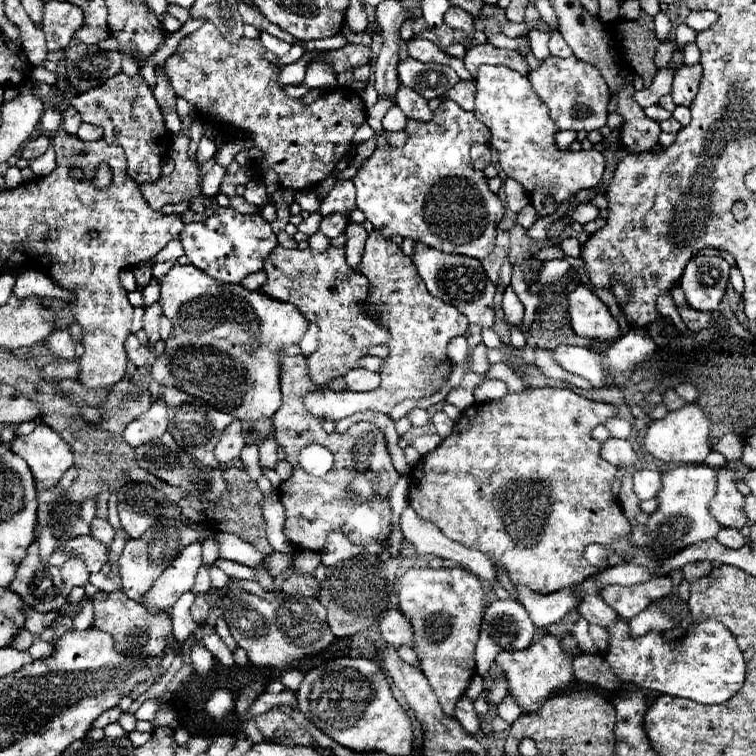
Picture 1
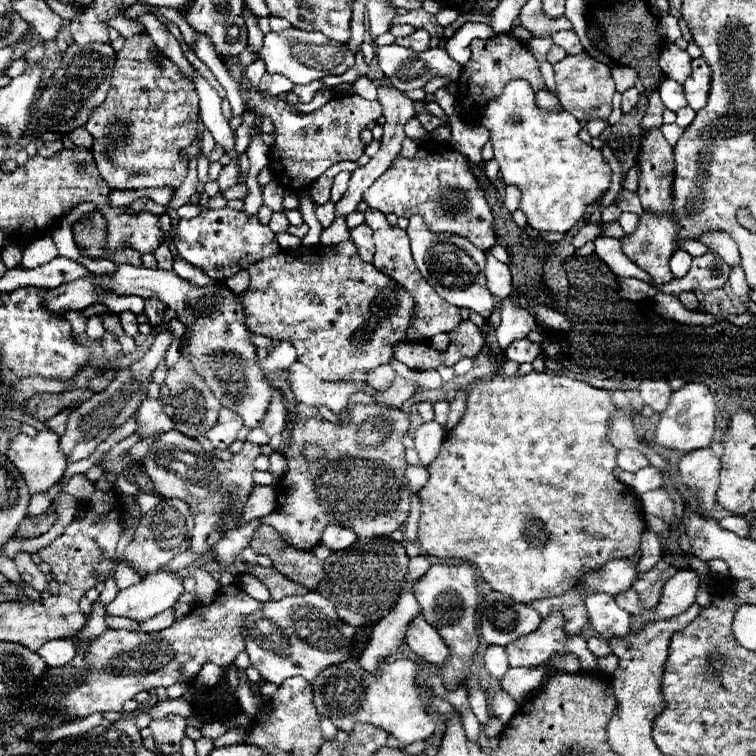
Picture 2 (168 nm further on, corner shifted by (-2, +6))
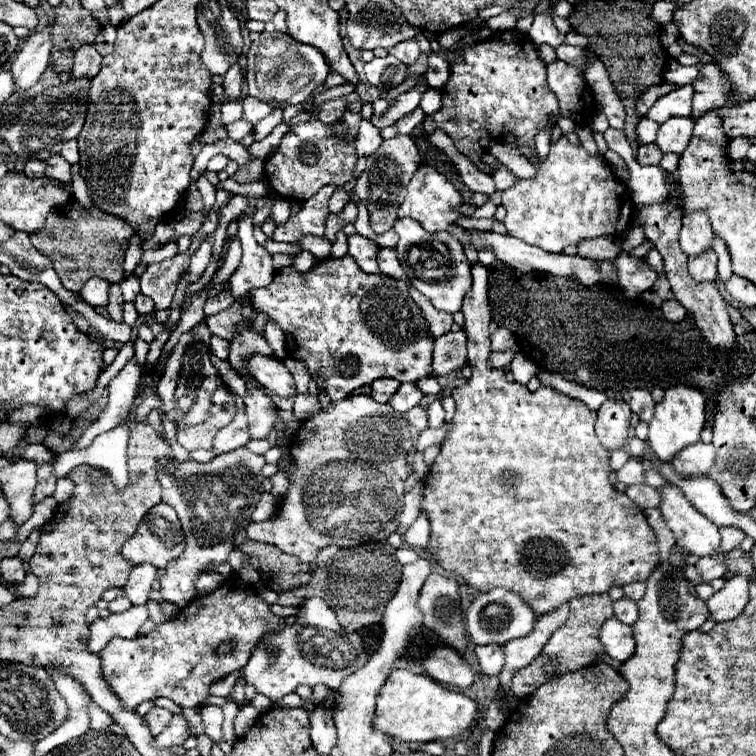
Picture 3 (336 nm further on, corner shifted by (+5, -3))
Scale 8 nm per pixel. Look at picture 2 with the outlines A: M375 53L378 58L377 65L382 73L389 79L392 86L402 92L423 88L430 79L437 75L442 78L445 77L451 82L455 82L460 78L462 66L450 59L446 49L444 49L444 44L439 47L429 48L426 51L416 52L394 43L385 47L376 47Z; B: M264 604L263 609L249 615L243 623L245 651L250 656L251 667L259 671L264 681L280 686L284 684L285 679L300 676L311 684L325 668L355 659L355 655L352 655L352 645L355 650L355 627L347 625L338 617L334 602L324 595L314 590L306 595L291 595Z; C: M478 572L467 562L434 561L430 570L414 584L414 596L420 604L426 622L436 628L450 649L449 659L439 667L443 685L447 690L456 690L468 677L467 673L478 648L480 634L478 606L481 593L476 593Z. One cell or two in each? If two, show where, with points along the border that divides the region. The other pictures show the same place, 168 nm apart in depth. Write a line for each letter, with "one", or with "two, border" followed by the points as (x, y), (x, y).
A: one
B: one
C: one

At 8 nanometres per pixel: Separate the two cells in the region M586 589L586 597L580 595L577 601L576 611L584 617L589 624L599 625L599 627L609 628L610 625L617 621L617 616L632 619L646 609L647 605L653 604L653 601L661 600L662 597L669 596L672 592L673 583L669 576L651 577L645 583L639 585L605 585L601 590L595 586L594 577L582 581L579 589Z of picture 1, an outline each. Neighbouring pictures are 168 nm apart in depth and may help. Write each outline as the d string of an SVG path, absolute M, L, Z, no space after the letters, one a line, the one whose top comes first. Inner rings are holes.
M669 576L651 577L639 585L605 585L600 590L600 595L619 617L629 620L646 609L647 605L653 604L653 601L669 596L672 588L673 583Z
M594 577L582 581L580 588L586 589L586 597L583 597L583 594L580 595L575 608L580 616L584 617L589 624L603 628L609 628L614 621L617 621L618 614L602 600L600 590L595 586Z

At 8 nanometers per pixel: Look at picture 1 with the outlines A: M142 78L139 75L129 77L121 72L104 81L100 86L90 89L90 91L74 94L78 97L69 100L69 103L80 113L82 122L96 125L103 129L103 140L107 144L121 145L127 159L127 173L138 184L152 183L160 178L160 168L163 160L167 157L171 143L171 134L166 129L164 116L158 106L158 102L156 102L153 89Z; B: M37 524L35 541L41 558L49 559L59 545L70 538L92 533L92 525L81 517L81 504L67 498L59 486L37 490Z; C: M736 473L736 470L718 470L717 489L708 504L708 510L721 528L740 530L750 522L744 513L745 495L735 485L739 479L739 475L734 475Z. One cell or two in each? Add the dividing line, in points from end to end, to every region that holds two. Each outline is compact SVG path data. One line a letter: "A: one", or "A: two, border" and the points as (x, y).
A: one
B: one
C: one

